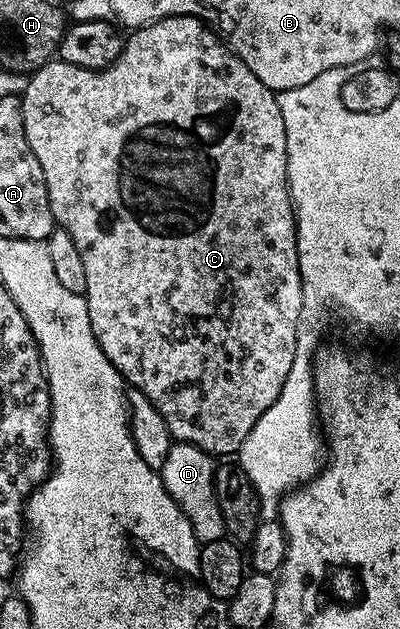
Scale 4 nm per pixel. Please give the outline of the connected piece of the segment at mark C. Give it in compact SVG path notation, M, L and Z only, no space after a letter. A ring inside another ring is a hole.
M172 16L161 18L147 26L139 26L134 34L125 39L122 51L111 66L102 70L80 68L76 64L68 64L61 60L51 60L43 64L38 70L29 75L26 88L22 91L22 115L24 116L24 136L28 136L28 148L40 160L40 168L44 168L44 184L48 188L48 204L52 204L52 216L61 229L72 236L76 249L80 252L80 260L84 263L84 280L86 281L85 299L88 304L88 320L92 320L92 332L108 360L123 376L127 387L144 392L144 396L156 408L160 416L164 416L164 424L168 424L168 432L174 442L187 442L201 448L205 454L237 455L242 449L248 432L252 432L252 424L264 416L264 412L272 406L272 400L280 396L280 388L284 388L284 380L288 380L288 372L292 368L292 360L296 360L296 340L298 326L302 323L302 277L300 276L300 260L296 252L296 220L294 219L294 205L290 199L290 185L286 179L286 137L284 136L284 116L280 116L278 94L270 90L260 80L256 80L252 68L244 64L232 53L229 46L202 21L192 16Z

